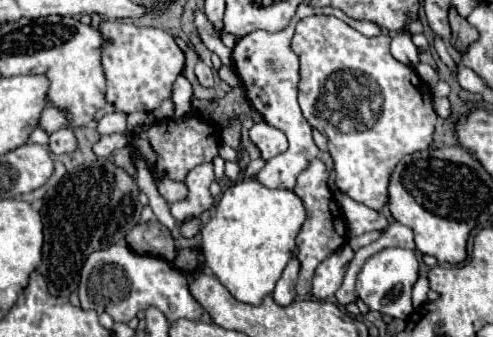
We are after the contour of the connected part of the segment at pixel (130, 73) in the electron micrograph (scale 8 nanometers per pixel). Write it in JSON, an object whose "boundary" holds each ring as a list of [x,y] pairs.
{"boundary":[[[105,21],[99,29],[103,31],[103,37],[109,39],[109,43],[105,45],[101,57],[107,77],[107,103],[101,111],[97,111],[97,121],[113,111],[151,113],[165,99],[171,99],[173,83],[185,65],[185,55],[171,33],[155,27],[137,27],[125,21]]]}

